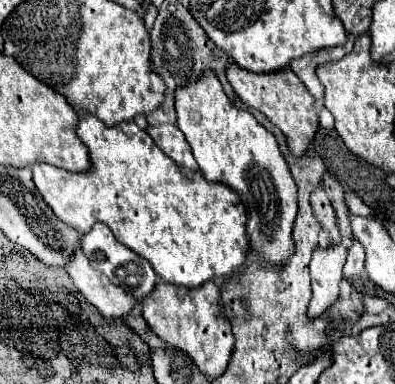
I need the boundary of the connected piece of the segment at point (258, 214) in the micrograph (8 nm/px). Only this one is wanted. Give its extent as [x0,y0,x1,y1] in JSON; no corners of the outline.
[175,71,297,275]

